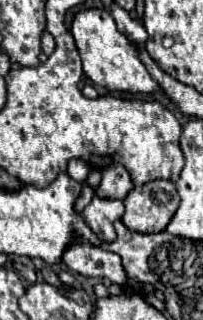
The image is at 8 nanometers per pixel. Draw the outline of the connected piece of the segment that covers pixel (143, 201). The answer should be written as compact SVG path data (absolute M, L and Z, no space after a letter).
M154 180L134 188L126 198L126 214L122 222L134 232L162 232L174 212L178 210L180 196L174 182Z

